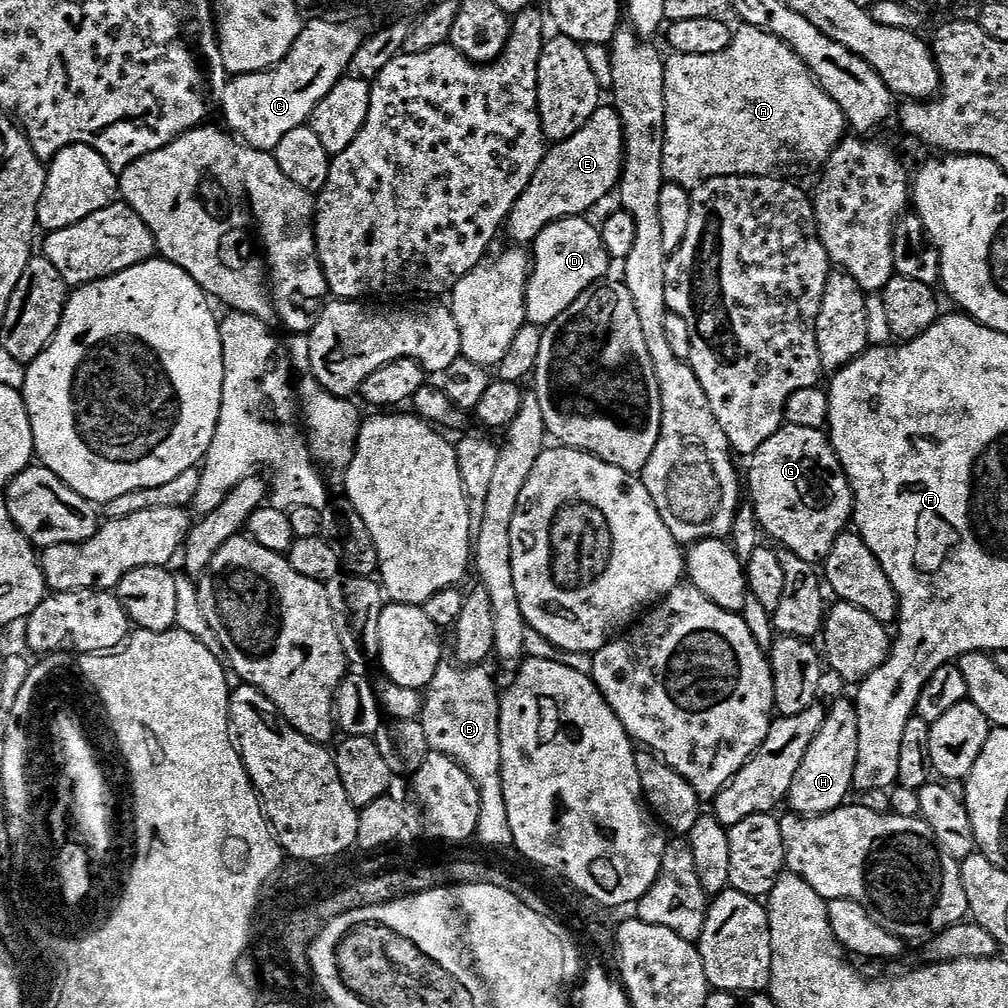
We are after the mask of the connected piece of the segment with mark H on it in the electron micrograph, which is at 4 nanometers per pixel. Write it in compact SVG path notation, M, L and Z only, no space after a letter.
M842 700L829 707L819 736L811 743L806 758L800 767L797 784L789 792L789 805L799 815L820 815L832 812L844 806L849 799L850 790L855 787L856 769L858 769L864 748L864 728L862 716L848 700Z

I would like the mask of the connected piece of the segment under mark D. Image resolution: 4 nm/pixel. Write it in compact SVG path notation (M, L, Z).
M584 216L548 225L534 243L534 261L527 290L527 321L541 328L553 325L590 288L603 281L612 263L601 229Z

